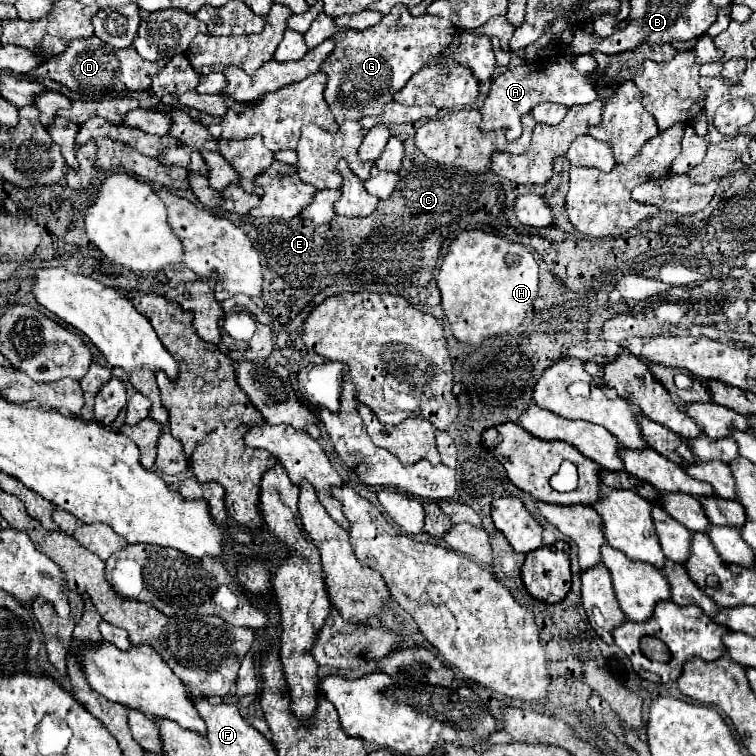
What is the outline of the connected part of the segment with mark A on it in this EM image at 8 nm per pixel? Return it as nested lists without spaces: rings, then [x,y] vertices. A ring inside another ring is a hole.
[[[565,53],[559,55],[555,61],[543,59],[529,65],[519,65],[515,69],[509,69],[493,79],[489,95],[481,107],[481,129],[483,131],[497,131],[507,129],[509,139],[517,139],[521,133],[521,115],[529,113],[537,103],[551,101],[559,105],[583,105],[595,101],[595,87],[589,83],[587,77],[583,77],[571,63],[573,55]]]

